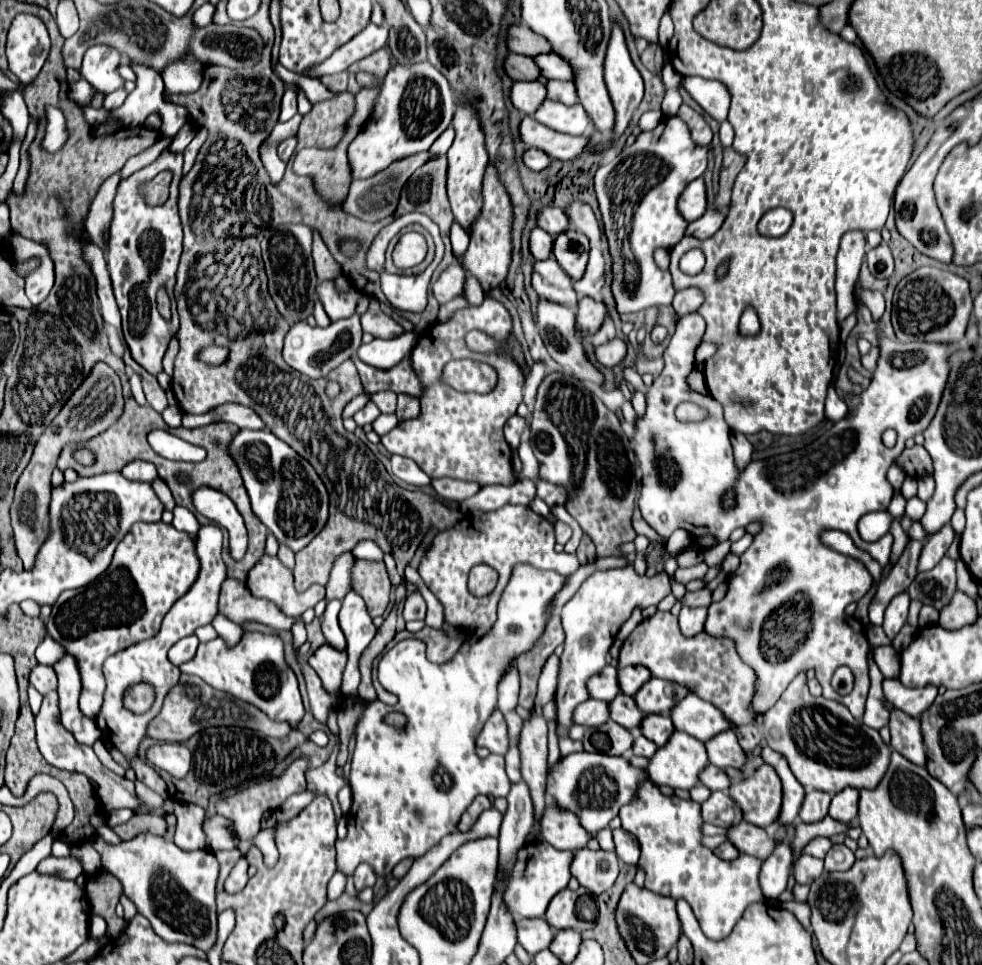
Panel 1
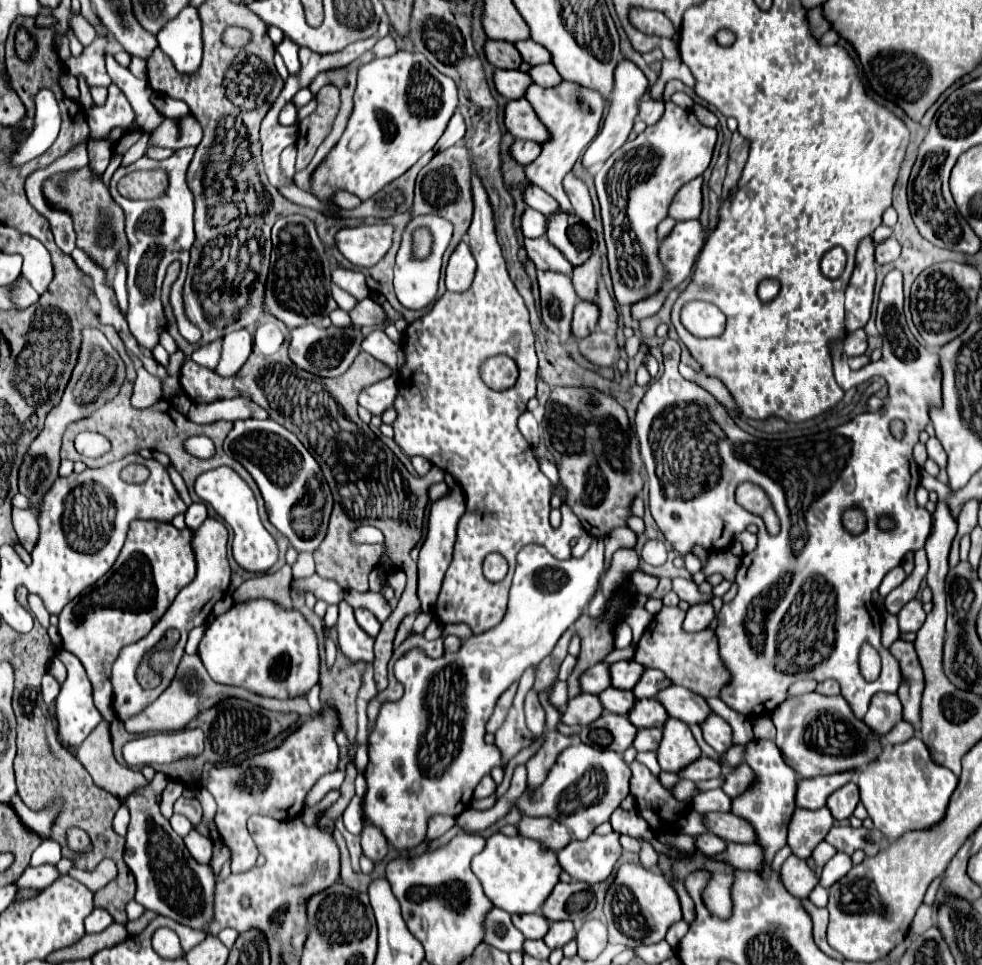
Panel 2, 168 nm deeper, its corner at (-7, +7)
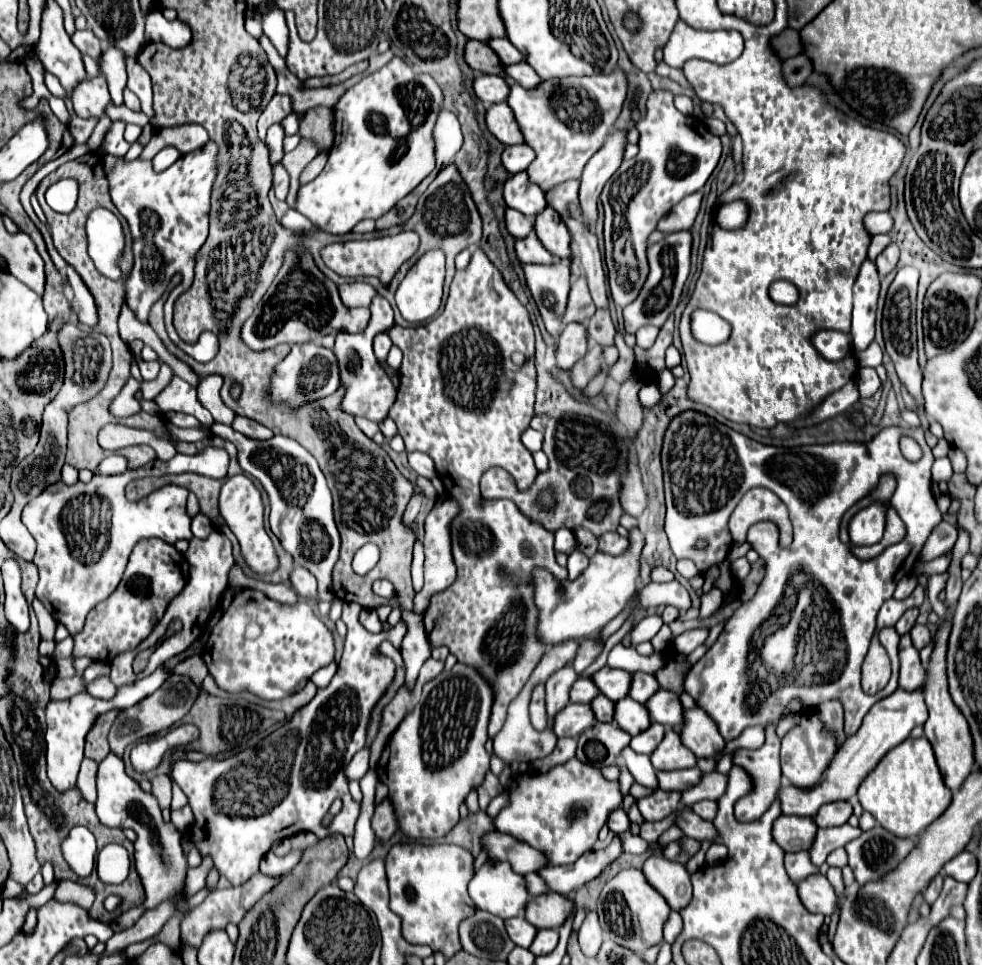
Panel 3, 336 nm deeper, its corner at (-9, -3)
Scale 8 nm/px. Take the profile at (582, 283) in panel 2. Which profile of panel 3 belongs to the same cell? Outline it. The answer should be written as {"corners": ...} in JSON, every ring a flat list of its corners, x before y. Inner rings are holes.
{"corners":[[581,275,573,285,571,285,571,293,569,293,569,303,567,303,567,311,565,311,565,323,587,323,595,313,595,305,587,287,585,277]]}

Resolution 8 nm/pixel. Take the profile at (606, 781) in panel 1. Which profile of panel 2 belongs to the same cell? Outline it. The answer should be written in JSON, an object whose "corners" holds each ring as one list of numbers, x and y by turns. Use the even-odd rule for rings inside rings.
{"corners":[[585,743,569,745,559,753,555,767,547,773,543,787,535,791,535,799,527,799,527,791,515,801,517,809,527,817,549,817,563,823,573,839,587,839,597,825,609,821,611,813,619,807,629,793,631,771,619,753,597,751]]}

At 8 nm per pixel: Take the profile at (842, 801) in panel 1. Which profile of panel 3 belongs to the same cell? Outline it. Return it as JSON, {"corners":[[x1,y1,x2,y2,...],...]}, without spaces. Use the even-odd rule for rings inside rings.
{"corners":[[835,801,819,809,815,823,819,827,839,827,839,825,845,825,851,815,853,815,853,807,849,801]]}

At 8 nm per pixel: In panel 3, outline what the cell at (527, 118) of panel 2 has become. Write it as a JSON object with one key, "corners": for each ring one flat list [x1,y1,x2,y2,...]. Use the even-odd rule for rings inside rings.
{"corners":[[497,103,487,109,487,127,503,145,525,143,523,131,513,115,513,109,505,103]]}

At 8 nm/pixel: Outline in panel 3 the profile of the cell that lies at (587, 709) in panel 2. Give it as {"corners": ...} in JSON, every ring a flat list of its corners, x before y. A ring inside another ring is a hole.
{"corners":[[569,703,559,715,553,725,557,737,579,737,585,729,597,723,591,705,573,705]]}

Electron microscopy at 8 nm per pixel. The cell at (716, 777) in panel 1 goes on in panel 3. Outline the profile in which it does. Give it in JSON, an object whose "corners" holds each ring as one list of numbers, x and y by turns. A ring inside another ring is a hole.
{"corners":[[699,767,673,771,673,773,657,773,659,785,665,791,687,791,695,787,701,781,701,777,703,777,703,771]]}

